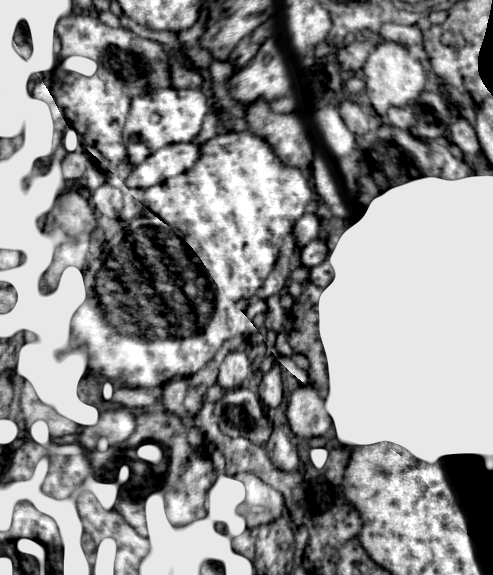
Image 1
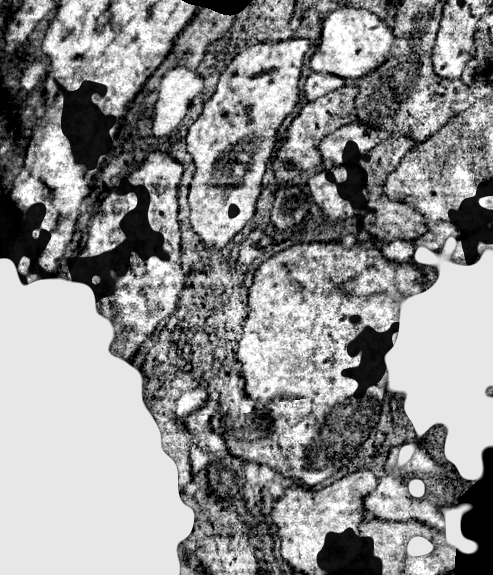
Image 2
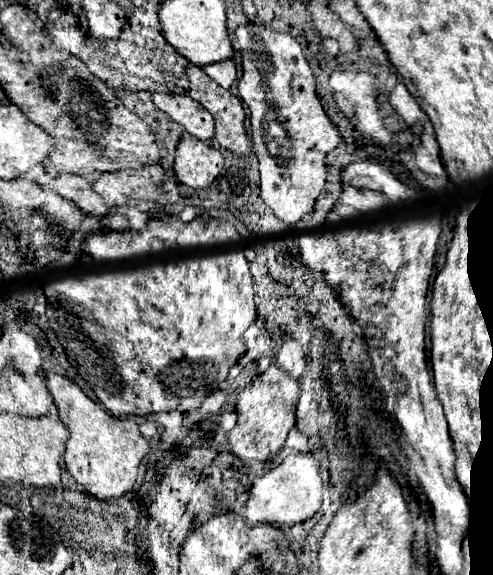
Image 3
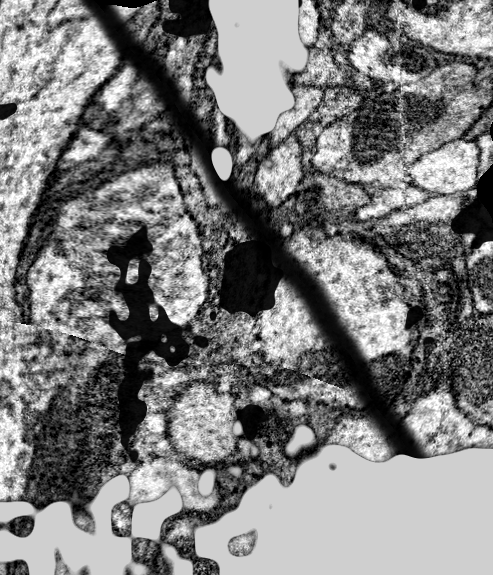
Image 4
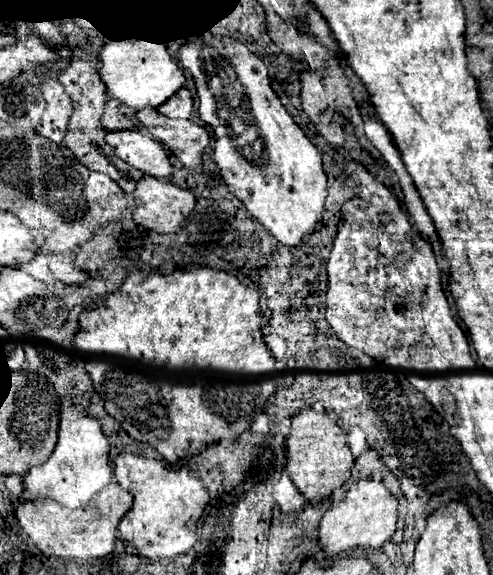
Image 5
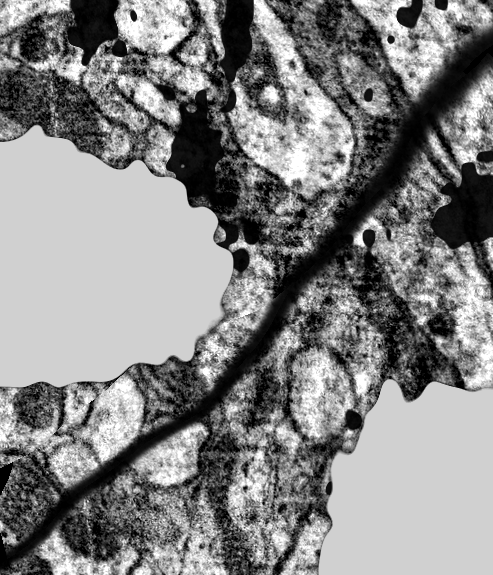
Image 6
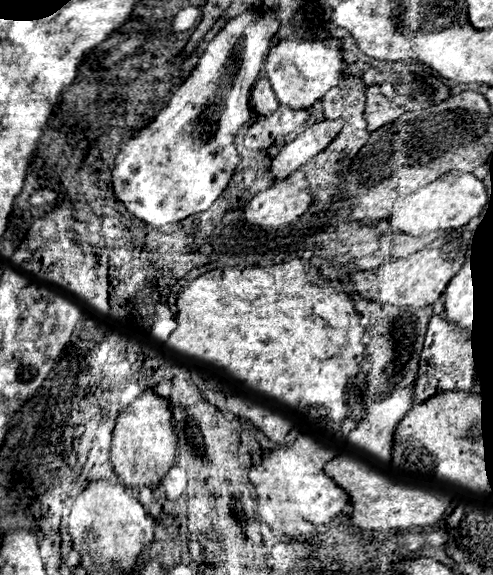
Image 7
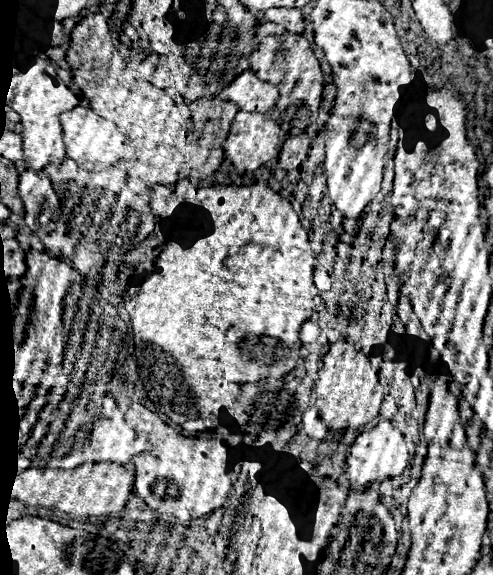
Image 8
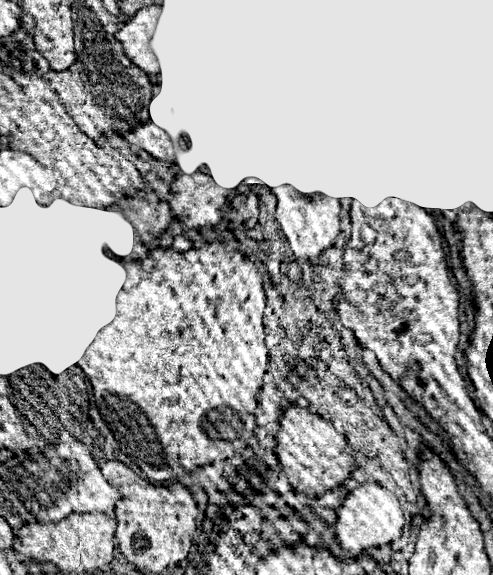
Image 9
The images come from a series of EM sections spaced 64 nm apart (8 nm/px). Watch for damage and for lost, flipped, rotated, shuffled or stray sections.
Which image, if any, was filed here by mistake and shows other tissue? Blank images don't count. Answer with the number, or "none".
1

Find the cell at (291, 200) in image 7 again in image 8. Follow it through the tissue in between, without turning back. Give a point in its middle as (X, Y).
(251, 143)

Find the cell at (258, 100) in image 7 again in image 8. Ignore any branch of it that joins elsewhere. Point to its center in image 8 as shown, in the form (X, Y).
(292, 20)

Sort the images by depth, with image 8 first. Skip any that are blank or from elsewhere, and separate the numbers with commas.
8, 9, 2, 3, 4, 5, 6, 7

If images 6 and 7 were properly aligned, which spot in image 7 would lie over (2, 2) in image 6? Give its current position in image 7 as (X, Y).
(454, 46)

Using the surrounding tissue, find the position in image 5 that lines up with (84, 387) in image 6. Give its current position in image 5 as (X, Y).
(75, 407)

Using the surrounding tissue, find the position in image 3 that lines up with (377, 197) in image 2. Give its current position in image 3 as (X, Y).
(167, 165)

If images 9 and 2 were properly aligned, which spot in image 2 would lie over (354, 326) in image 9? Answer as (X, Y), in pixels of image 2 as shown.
(153, 314)

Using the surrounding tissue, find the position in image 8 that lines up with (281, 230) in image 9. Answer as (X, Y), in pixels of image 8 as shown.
(322, 180)

